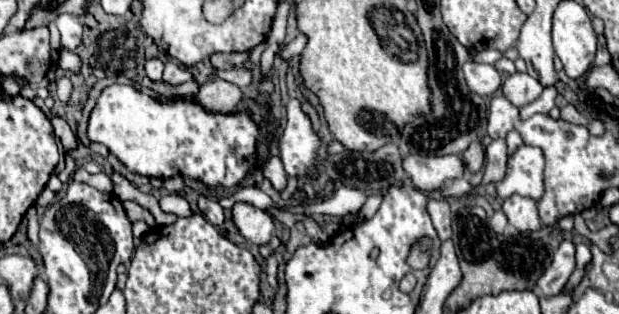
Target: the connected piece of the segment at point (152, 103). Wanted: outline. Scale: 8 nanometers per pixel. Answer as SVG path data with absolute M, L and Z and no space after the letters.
M109 85L101 91L97 105L91 111L87 137L91 143L105 145L129 171L147 177L193 177L203 181L207 187L235 187L249 169L257 165L255 161L255 141L259 127L249 119L247 113L235 115L215 115L205 111L193 99L175 99L171 103L159 103L149 95L137 91L131 85Z

